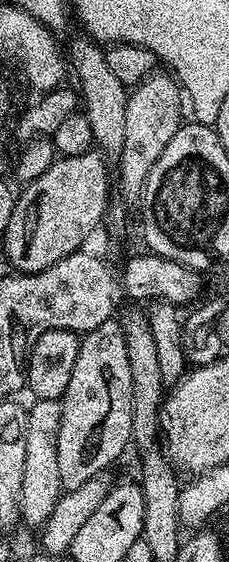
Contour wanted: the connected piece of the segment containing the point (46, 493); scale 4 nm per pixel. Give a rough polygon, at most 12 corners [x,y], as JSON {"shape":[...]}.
{"shape":[[35,399],[25,421],[19,517],[39,529],[64,493],[63,405]]}

